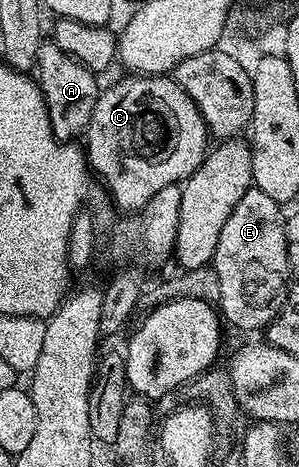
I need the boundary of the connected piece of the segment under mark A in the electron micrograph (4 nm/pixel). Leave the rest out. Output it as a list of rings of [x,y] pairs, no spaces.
[[[42,43],[39,47],[35,73],[39,78],[41,94],[45,96],[47,103],[51,131],[62,143],[76,142],[77,136],[80,133],[82,136],[88,130],[91,115],[94,113],[95,103],[101,90],[100,84],[97,85],[96,74],[52,43]]]

